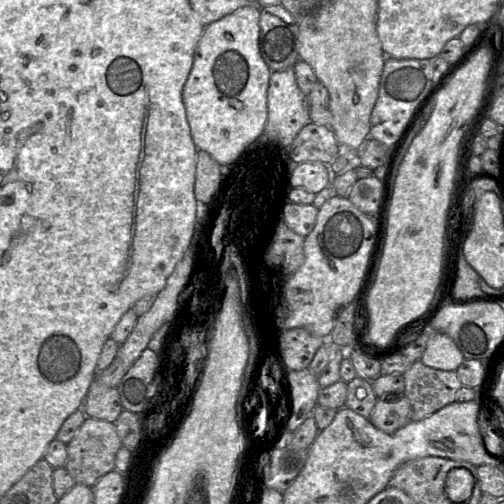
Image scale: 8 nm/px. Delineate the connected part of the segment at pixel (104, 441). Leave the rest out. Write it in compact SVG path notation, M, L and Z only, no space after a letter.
M87 417L67 444L68 456L65 468L75 483L93 487L102 476L115 469L116 454L121 447L122 442L114 423Z

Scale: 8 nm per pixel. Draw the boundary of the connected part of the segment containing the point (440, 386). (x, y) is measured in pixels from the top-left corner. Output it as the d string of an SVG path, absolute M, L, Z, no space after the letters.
M421 360L414 362L403 375L405 379L404 395L410 402L412 421L421 421L455 402L456 393L462 387L456 371L434 369L424 365Z

